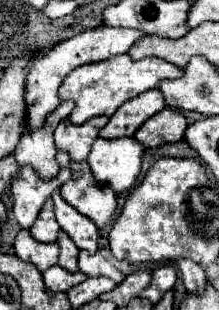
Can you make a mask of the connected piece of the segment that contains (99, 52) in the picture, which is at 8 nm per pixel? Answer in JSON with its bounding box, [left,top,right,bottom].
[25,27,141,131]

